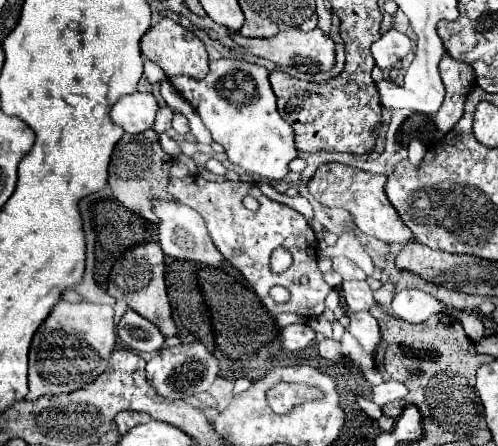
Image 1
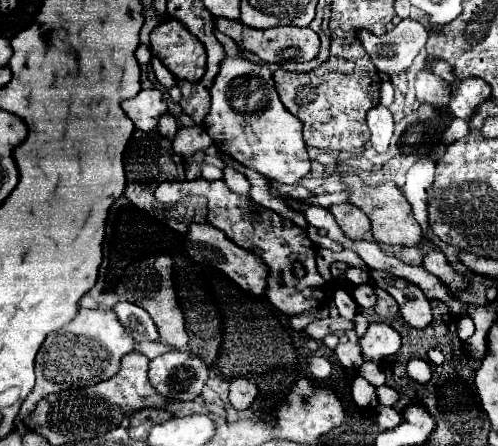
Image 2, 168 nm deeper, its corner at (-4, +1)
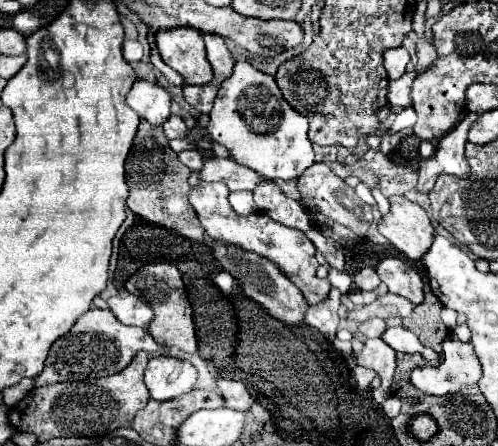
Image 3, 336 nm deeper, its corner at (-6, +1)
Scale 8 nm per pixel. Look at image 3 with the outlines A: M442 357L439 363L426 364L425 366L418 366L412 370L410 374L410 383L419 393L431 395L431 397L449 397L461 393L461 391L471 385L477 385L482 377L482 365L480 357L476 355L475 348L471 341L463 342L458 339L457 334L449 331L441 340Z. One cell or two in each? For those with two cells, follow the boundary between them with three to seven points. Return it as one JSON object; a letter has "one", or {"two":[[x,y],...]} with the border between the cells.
{"A":"one"}

